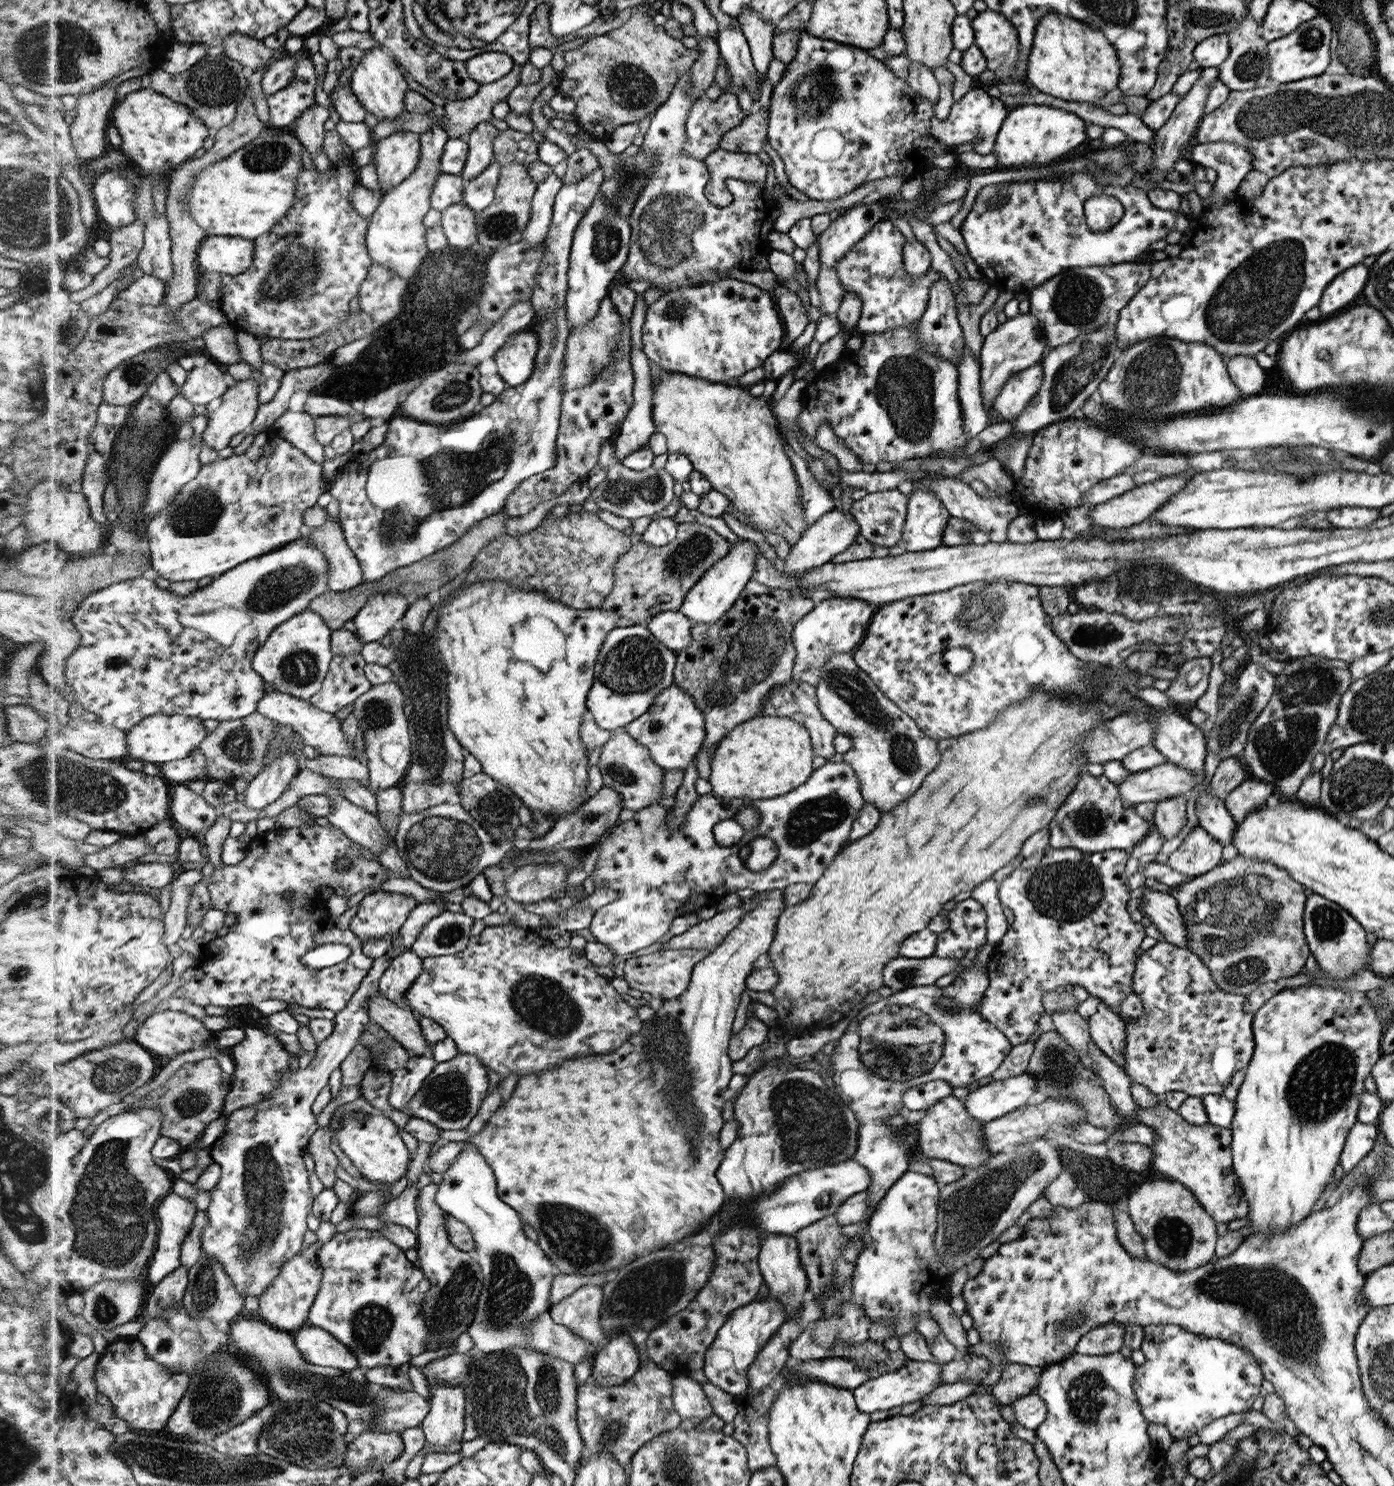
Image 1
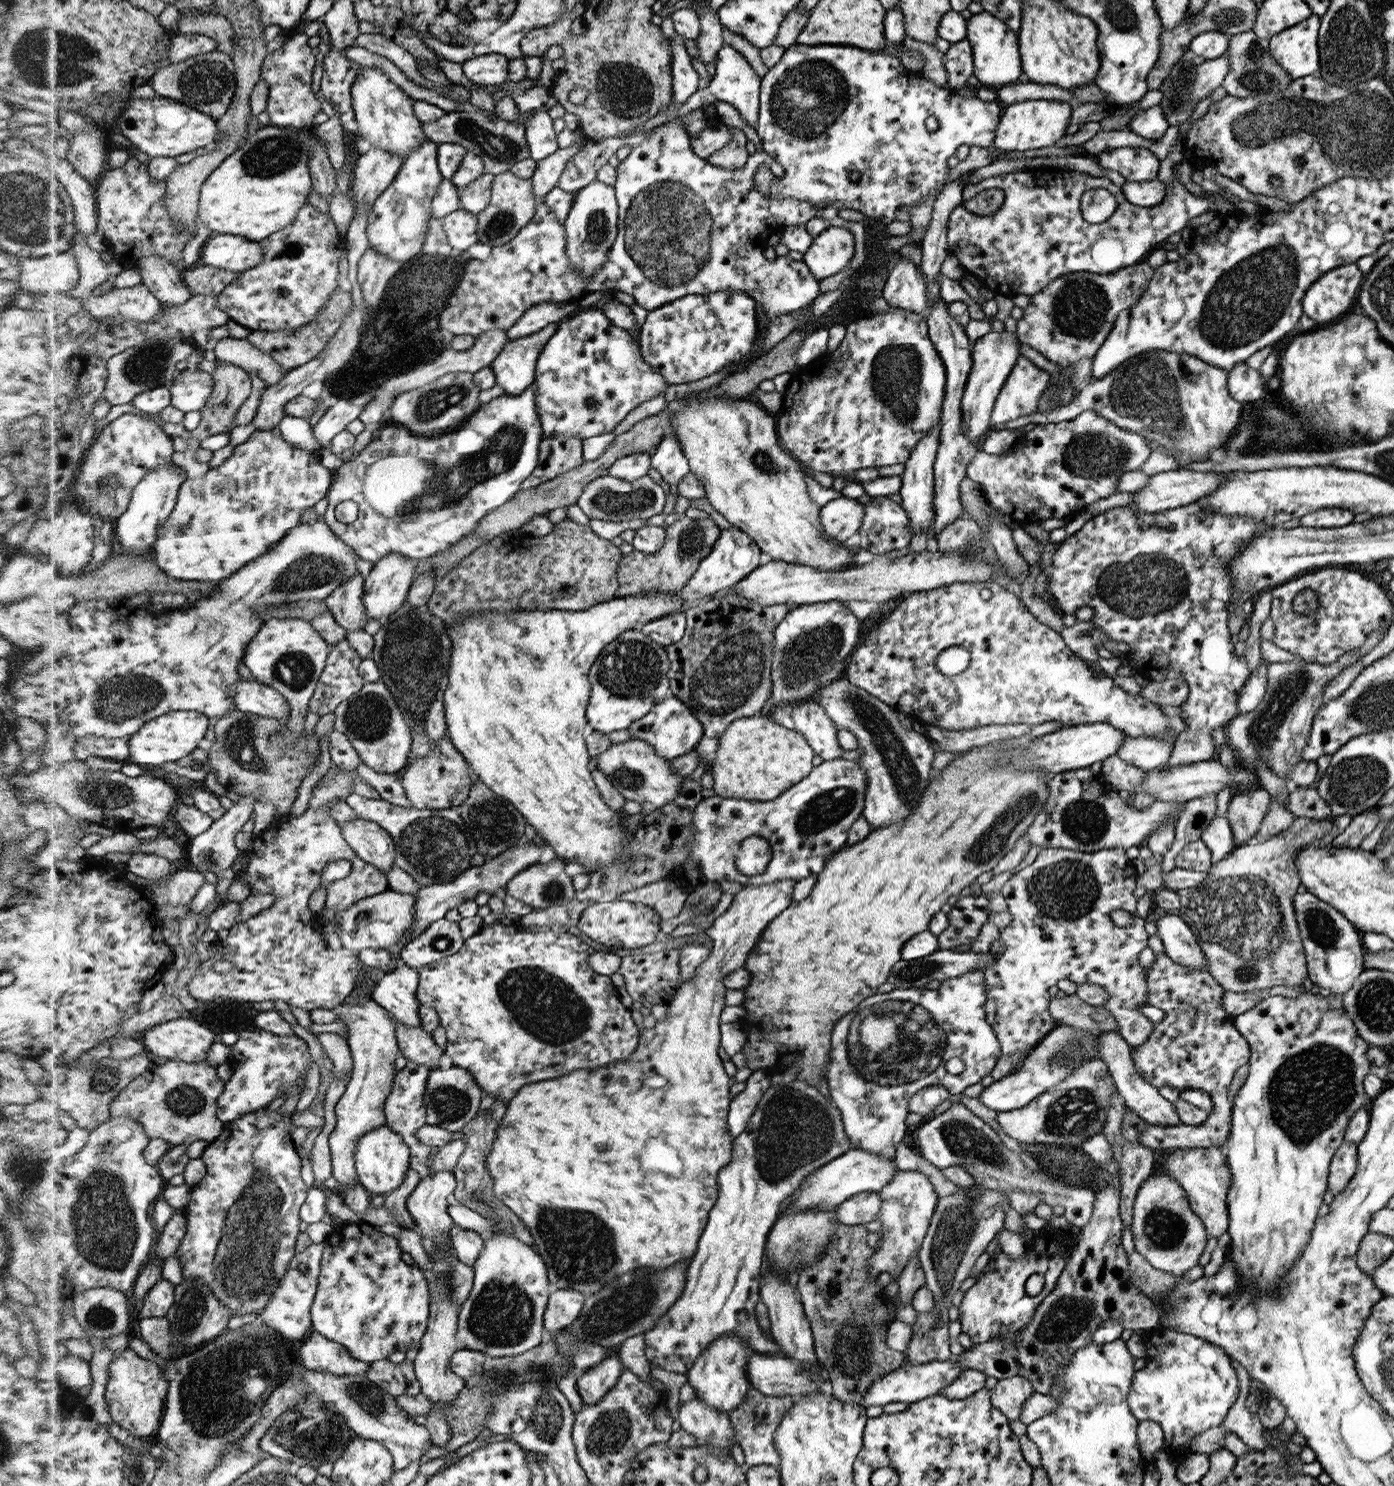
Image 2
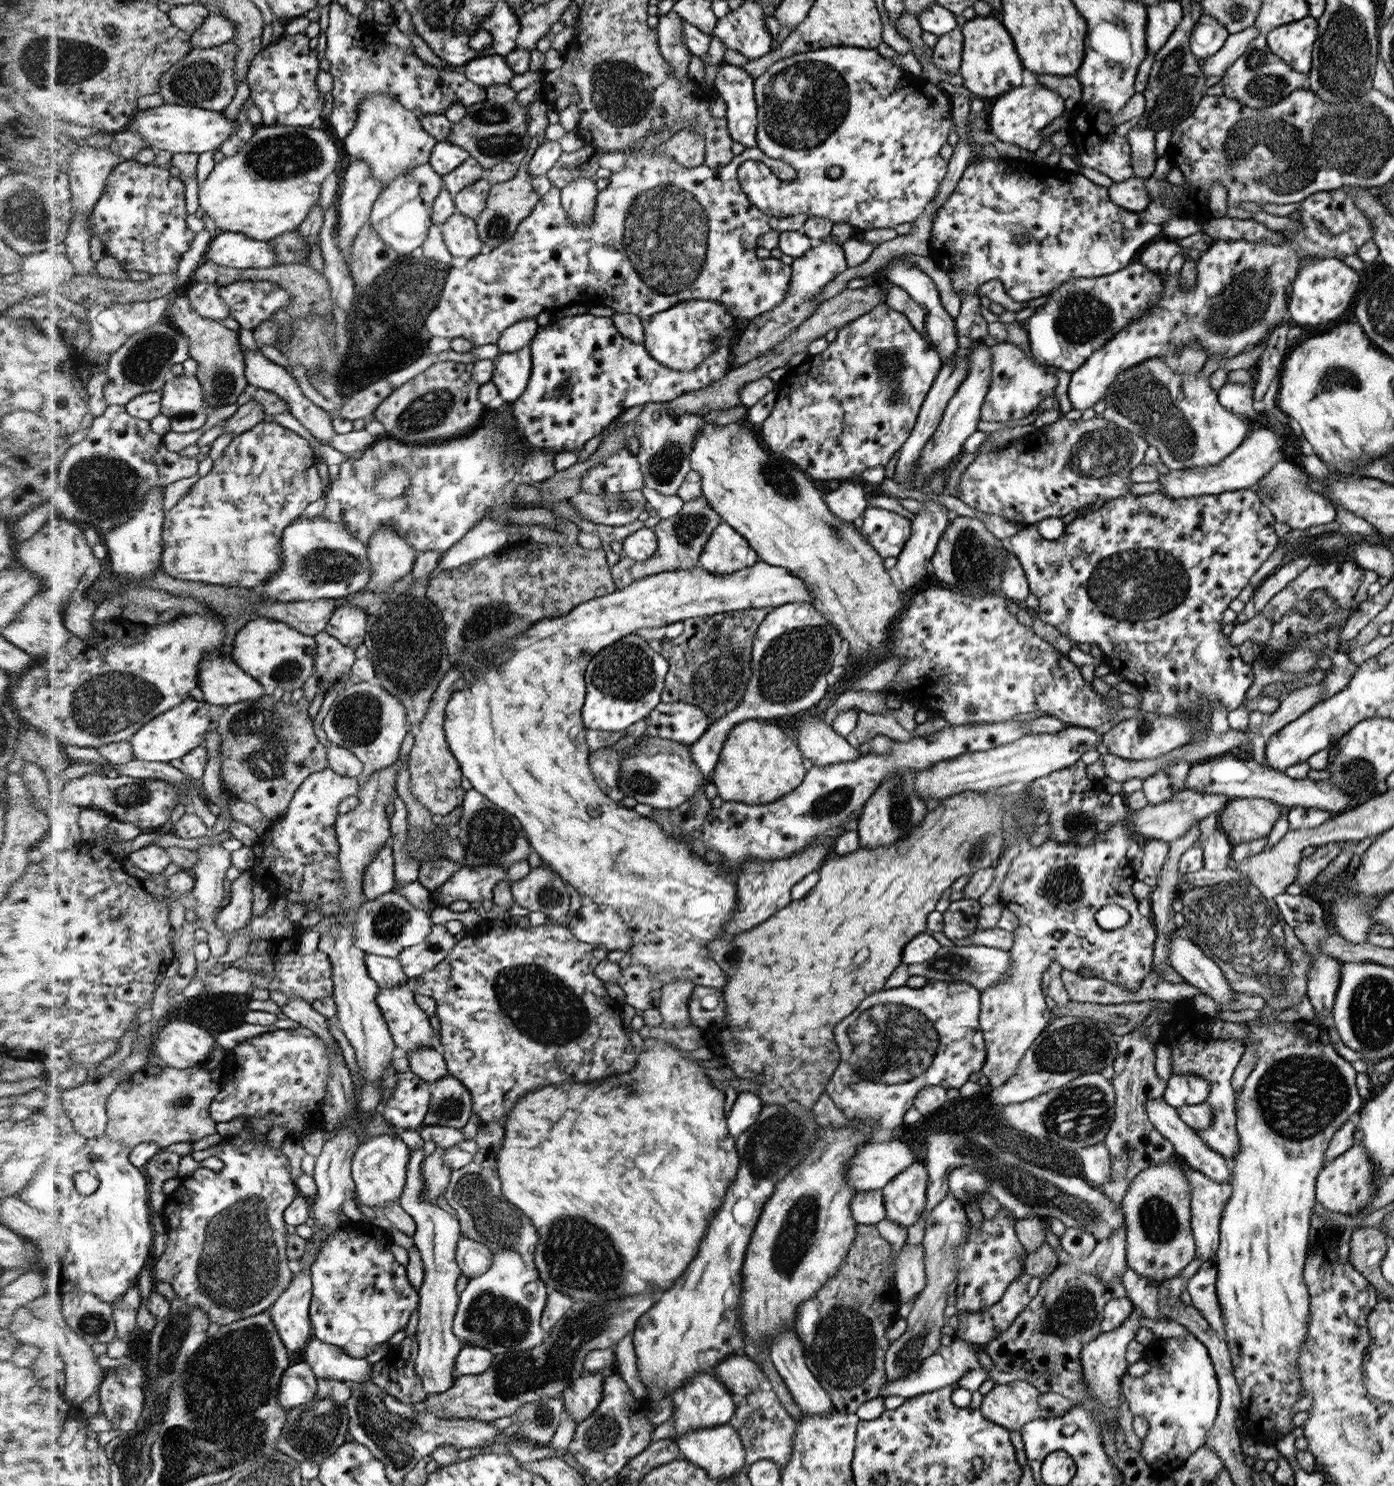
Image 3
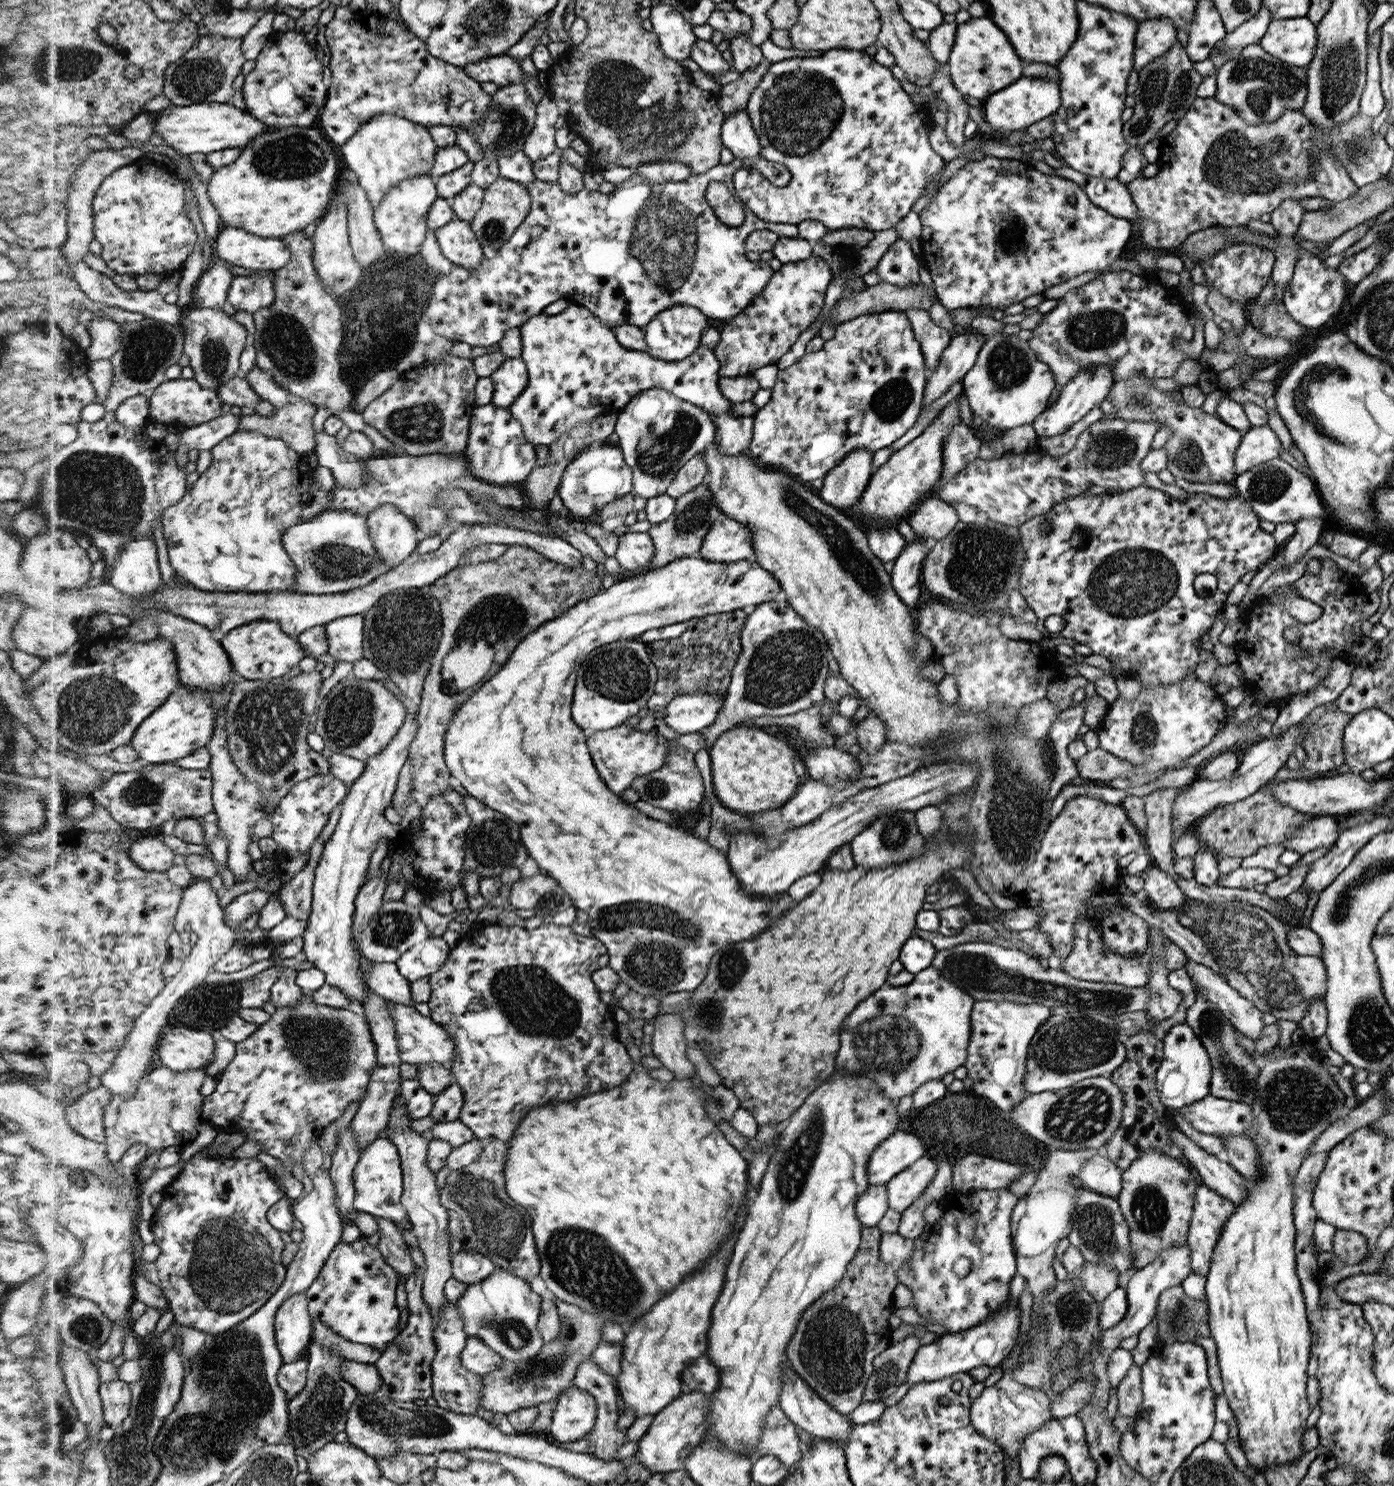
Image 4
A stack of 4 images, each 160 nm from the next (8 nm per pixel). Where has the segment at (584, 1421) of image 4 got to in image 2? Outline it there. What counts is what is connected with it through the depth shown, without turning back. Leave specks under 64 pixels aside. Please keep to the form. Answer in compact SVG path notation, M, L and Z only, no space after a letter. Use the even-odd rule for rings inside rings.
M608 1355L577 1380L577 1391L583 1405L594 1405L618 1382L618 1377L626 1370L619 1355Z

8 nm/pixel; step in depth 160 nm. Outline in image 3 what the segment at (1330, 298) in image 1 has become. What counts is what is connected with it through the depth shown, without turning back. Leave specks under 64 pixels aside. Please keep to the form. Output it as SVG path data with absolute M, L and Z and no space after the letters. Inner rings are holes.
M1306 257L1300 264L1296 278L1291 284L1291 293L1287 302L1290 320L1293 324L1316 326L1338 318L1356 296L1360 284L1359 272L1346 265L1340 259L1313 259Z

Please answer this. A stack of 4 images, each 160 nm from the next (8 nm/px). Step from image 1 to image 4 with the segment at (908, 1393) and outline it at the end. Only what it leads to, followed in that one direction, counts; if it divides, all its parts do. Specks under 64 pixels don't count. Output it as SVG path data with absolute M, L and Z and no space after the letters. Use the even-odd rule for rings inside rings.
M1015 1298L1007 1309L987 1317L976 1327L957 1333L941 1335L933 1343L922 1345L915 1354L907 1372L907 1383L912 1386L922 1381L945 1379L958 1373L968 1373L978 1366L1000 1366L1016 1344L1020 1328L1019 1298Z

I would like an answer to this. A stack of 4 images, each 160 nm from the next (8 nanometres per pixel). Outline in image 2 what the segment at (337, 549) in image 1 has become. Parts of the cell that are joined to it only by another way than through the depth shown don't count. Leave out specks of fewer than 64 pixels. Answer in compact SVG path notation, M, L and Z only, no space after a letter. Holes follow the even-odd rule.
M355 574L325 600L335 622L347 633L364 629L367 623L367 614L362 602L364 582L360 574Z

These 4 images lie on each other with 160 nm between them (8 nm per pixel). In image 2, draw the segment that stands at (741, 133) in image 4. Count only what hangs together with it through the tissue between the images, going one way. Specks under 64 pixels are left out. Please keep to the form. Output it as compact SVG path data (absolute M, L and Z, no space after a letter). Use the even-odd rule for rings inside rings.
M727 44L717 53L716 73L708 82L708 86L701 86L700 92L696 94L700 100L705 104L713 104L716 101L725 102L734 106L740 113L742 120L748 126L755 127L759 120L760 91L762 90L762 79L756 75L752 66L746 61L746 58L732 46Z

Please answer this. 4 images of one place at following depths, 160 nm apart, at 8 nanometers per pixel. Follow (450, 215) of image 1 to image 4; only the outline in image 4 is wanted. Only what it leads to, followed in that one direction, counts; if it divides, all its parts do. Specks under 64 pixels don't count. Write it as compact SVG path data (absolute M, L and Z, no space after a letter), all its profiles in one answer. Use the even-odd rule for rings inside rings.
M459 218L435 230L442 255L454 265L468 270L481 266L483 259L486 258L482 242L474 233L471 223Z

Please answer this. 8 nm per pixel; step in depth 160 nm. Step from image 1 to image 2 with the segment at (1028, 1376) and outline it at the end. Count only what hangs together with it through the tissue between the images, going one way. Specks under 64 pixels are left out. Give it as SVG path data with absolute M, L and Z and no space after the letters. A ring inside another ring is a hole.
M1025 1376L1002 1377L991 1390L990 1400L1009 1422L1018 1421L1024 1401L1035 1392L1032 1383Z

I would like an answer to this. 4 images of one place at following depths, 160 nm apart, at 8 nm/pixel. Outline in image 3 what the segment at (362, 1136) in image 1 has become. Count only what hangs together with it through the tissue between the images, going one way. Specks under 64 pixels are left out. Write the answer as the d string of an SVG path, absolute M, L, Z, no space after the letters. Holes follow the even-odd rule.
M381 1134L363 1142L356 1149L351 1162L351 1175L355 1179L355 1201L369 1207L384 1207L399 1200L406 1189L407 1164L411 1149L396 1135Z

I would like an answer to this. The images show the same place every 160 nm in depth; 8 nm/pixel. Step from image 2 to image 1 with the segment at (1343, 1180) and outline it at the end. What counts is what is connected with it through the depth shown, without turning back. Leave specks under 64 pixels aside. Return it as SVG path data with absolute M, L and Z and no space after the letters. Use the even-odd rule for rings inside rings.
M1355 1122L1346 1137L1339 1158L1339 1164L1342 1165L1345 1172L1351 1171L1370 1152L1378 1132L1378 1124Z

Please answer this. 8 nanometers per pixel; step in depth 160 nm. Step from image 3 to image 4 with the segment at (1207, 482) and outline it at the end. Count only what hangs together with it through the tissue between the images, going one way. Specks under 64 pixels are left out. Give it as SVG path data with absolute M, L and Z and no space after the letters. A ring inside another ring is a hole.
M1266 424L1252 427L1243 434L1240 445L1234 454L1234 478L1242 476L1246 470L1283 457L1281 442L1276 433Z

